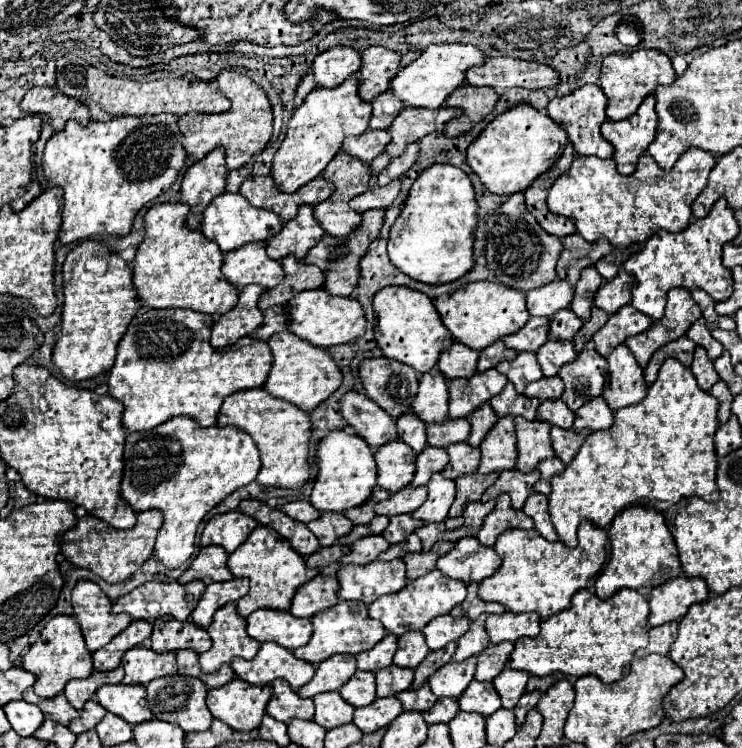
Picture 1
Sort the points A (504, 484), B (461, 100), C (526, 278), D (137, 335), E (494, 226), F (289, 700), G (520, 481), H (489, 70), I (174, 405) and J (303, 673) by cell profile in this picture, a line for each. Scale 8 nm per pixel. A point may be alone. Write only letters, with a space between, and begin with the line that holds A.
A G
B
C E
D I
F
H
J

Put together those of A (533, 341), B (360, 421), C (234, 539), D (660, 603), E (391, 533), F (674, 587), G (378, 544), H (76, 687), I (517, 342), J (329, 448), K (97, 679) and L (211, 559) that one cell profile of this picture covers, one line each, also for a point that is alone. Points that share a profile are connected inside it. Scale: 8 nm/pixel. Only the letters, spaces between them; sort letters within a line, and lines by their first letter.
A I
B
C
D F
E
G
H K
J
L

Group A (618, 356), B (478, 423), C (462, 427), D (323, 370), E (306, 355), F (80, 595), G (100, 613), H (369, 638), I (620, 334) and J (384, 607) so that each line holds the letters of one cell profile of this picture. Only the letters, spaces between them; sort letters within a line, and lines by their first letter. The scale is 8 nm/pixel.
A
B
C
D E
F G
H
I
J

